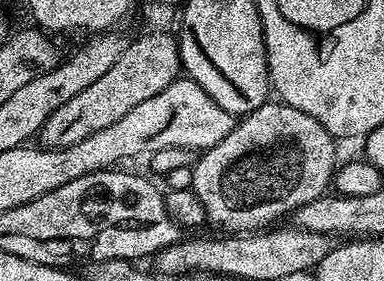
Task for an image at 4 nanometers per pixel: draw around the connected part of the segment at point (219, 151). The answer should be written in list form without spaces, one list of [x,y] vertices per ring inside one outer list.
[[[268,100],[252,114],[242,115],[233,132],[213,148],[196,157],[191,172],[191,189],[197,200],[205,204],[208,223],[220,226],[223,232],[259,232],[270,227],[278,218],[294,215],[297,208],[328,193],[337,169],[336,139],[313,116],[305,116],[282,100]]]

